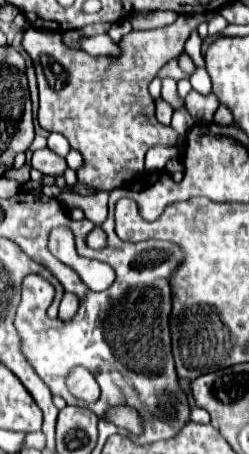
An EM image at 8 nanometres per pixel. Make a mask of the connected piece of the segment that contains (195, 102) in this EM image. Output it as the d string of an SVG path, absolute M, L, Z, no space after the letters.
M192 89L186 95L186 109L196 123L212 123L212 117L214 117L218 105L220 105L220 101L214 93L212 95L200 95L198 91Z

